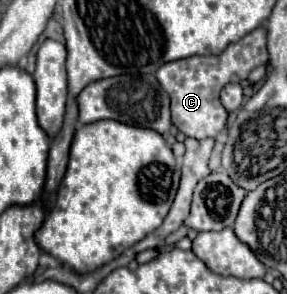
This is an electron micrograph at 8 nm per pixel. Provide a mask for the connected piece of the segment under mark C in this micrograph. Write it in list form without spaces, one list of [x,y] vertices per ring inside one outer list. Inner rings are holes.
[[[259,27],[259,29],[251,31],[245,39],[241,39],[237,43],[231,43],[221,55],[209,55],[209,57],[193,55],[193,57],[187,57],[187,59],[165,63],[157,71],[157,79],[159,79],[161,87],[171,97],[173,123],[185,137],[207,139],[207,137],[217,137],[219,135],[219,131],[227,123],[227,111],[219,101],[219,91],[227,83],[247,79],[249,71],[255,69],[255,67],[243,67],[243,63],[265,65],[269,61],[267,51],[265,51],[265,37],[267,37],[267,31]],[[243,47],[245,47],[245,55],[243,55]]]

